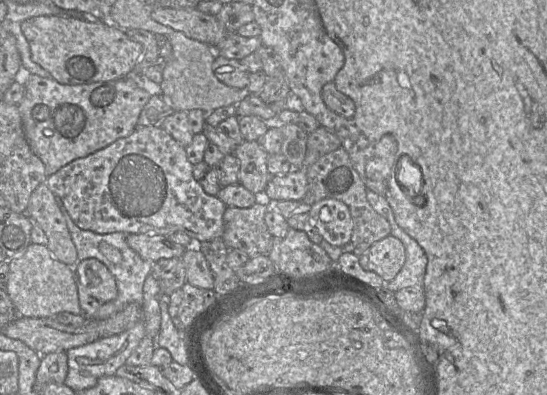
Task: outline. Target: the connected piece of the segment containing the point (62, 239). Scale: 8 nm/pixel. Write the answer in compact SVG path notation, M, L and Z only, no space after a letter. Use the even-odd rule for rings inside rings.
M46 183L40 184L32 193L27 215L46 234L47 248L53 257L67 266L74 264L77 260L77 249L56 197Z

